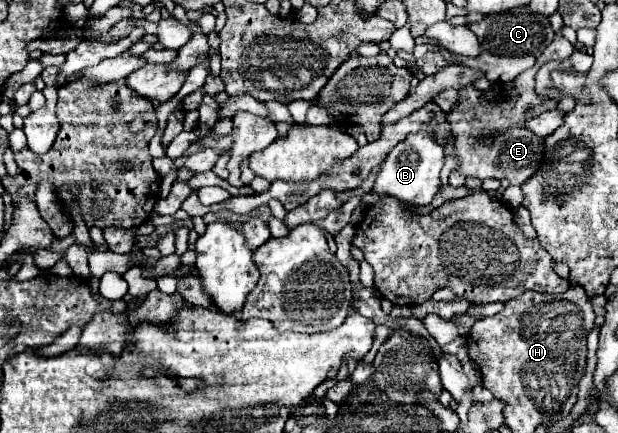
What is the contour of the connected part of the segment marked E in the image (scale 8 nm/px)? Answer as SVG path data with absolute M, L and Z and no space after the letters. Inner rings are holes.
M556 33L554 41L536 59L536 65L532 69L520 73L514 81L494 83L488 91L478 91L476 87L464 87L458 91L460 93L458 107L454 111L446 113L452 133L458 137L458 141L454 143L456 157L460 159L456 171L460 171L464 177L508 179L510 185L522 185L522 181L528 181L530 175L534 175L534 171L538 169L538 165L542 163L542 157L544 157L542 139L536 137L532 131L522 129L518 123L556 107L558 99L544 99L544 97L536 95L534 75L544 63L568 59L572 55L572 51L574 51L574 47L560 33ZM488 131L496 133L492 145L488 147L488 145L476 143L476 137L482 133L488 133Z

